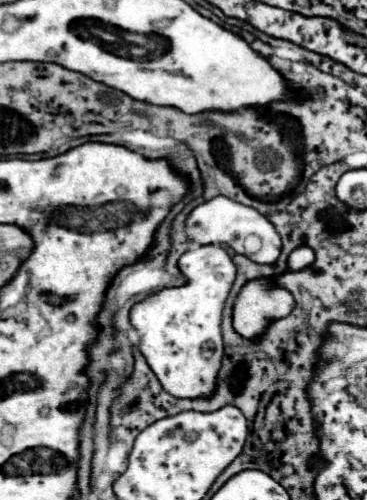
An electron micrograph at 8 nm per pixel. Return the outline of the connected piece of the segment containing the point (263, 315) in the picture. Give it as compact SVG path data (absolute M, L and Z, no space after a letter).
M268 279L246 283L234 305L234 329L246 339L263 333L270 321L286 317L296 307L292 295L286 293L286 289L270 285Z

